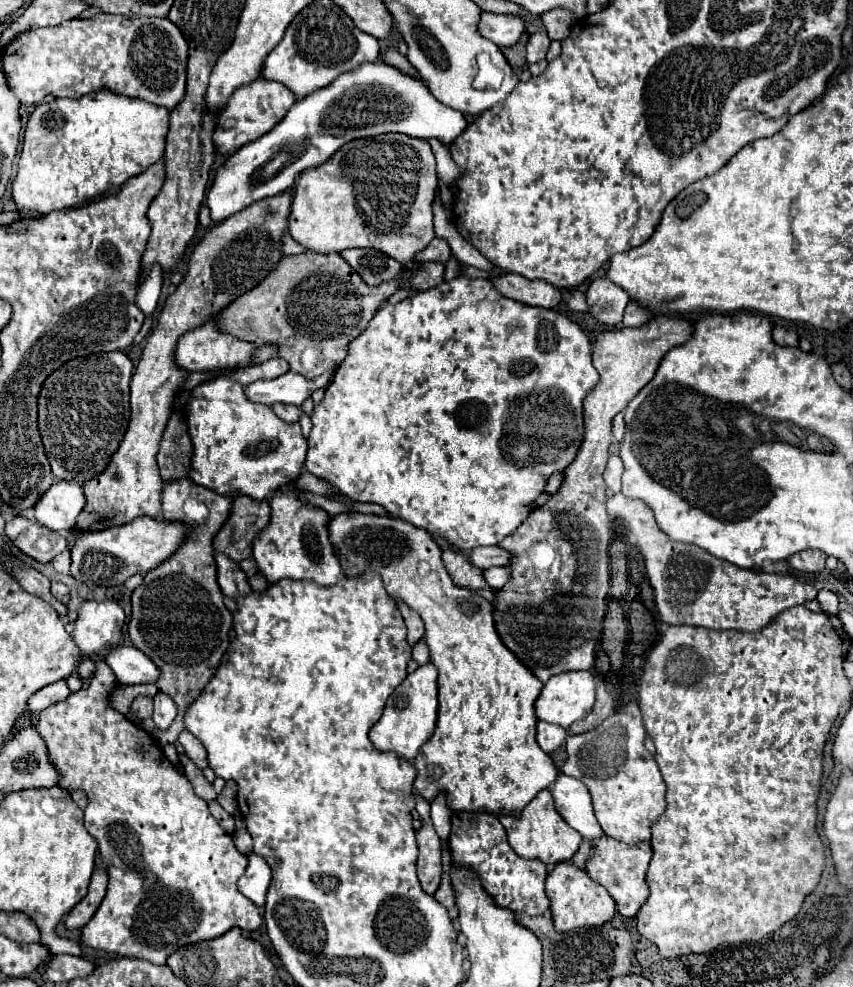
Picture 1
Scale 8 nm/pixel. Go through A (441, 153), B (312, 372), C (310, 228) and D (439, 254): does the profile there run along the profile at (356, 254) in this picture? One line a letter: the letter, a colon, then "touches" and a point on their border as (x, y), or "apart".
A: apart
B: touches (360, 275)
C: touches (376, 249)
D: apart

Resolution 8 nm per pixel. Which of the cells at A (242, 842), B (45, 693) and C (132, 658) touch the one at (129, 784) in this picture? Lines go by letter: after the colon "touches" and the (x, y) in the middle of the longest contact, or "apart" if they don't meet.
A: touches (237, 847)
B: touches (54, 704)
C: touches (110, 669)

